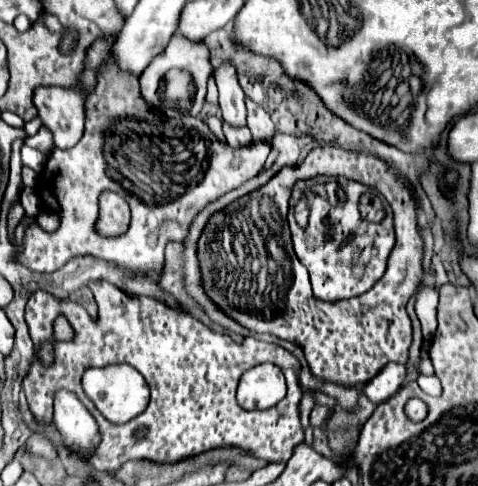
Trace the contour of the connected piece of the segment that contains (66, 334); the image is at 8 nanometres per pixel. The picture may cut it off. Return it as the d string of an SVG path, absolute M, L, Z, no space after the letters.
M60 316L54 324L54 332L56 332L56 338L58 340L72 340L74 338L74 330L72 326L68 324L68 320L64 316Z

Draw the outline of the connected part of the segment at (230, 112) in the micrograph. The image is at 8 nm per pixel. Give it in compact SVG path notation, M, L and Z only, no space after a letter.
M228 60L224 62L216 72L214 80L218 84L220 92L220 108L224 114L224 120L230 124L246 124L246 106L244 106L244 92L236 76L234 64Z

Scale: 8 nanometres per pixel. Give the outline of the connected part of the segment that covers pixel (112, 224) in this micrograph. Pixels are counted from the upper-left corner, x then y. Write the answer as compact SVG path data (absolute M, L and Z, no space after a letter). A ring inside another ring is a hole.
M104 192L99 197L98 233L103 237L116 237L126 232L130 222L130 210L126 200L114 192Z

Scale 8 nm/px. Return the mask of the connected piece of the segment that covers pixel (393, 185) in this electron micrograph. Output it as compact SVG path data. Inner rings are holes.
M318 146L300 166L284 166L262 188L234 200L224 210L214 212L204 226L198 244L198 262L206 296L240 326L300 346L312 376L336 382L344 388L354 388L370 382L388 362L408 362L412 322L406 304L424 278L424 242L418 230L414 186L394 164L356 150ZM322 174L346 176L378 190L392 206L396 226L396 246L388 258L386 274L374 284L374 288L370 288L370 292L336 304L314 298L308 270L294 254L286 220L292 186L302 178Z

